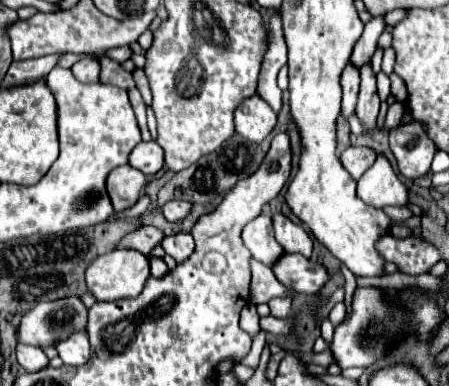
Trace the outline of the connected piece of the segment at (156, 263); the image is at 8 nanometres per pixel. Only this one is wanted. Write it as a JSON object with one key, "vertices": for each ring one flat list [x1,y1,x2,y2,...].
{"vertices":[[150,256,152,260,150,260,150,268,152,268,152,276,154,278,164,278,166,274,168,274,168,266,166,266,166,262,162,260,162,258,154,258,154,256]]}

